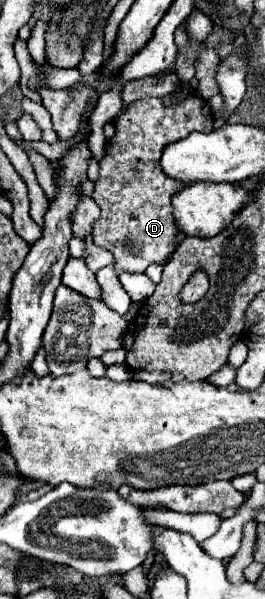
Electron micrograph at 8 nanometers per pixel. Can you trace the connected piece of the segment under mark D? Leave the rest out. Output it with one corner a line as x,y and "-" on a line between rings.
195,93
171,107
165,107
159,97
145,97
133,103
115,121
115,135
109,141
107,155
99,161
99,179
95,181
91,195
101,209
91,235
95,245
113,253
113,267
117,275
145,273
145,269
153,263
167,263
175,251
179,229
173,217
171,197
189,187
189,183
167,177
159,167
159,159
167,145
185,139
193,131
213,131
211,107

